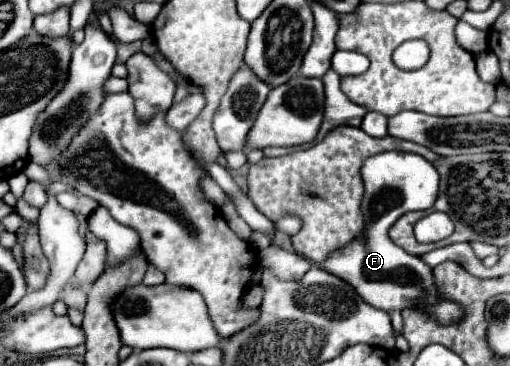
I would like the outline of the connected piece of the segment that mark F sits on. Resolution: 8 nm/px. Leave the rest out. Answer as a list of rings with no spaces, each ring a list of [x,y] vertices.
[[[384,151],[368,157],[360,173],[364,181],[362,213],[366,227],[348,245],[332,251],[322,263],[318,263],[318,267],[350,283],[358,291],[358,295],[376,309],[404,309],[410,303],[418,305],[420,297],[424,297],[422,303],[430,305],[426,307],[428,313],[432,313],[440,323],[458,321],[462,317],[462,309],[452,301],[438,301],[432,281],[432,269],[422,263],[420,257],[402,251],[402,247],[398,247],[388,235],[388,229],[404,213],[432,209],[438,197],[438,171],[422,155],[404,151]]]

